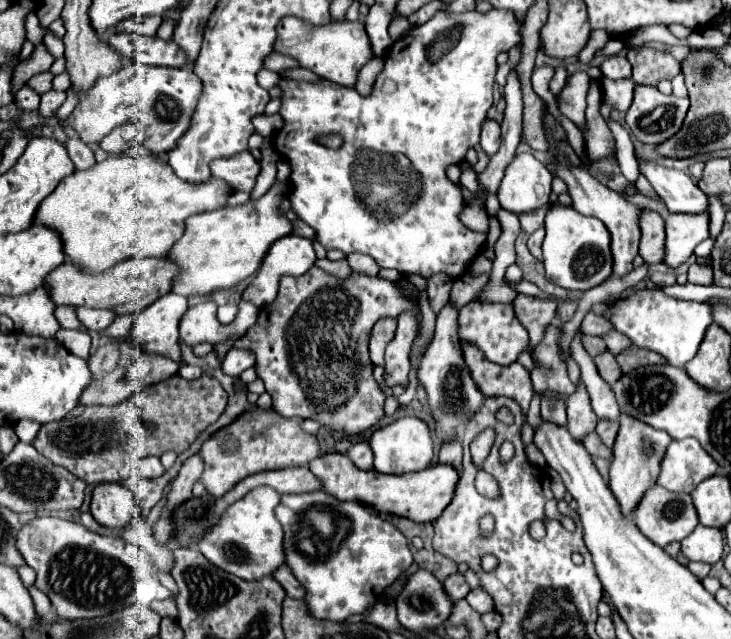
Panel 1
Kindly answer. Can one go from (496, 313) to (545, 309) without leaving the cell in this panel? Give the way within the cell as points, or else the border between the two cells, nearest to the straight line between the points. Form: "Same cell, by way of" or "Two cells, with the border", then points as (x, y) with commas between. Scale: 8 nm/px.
Two cells, with the border (512, 303), (516, 318), (528, 331), (529, 341), (533, 347)

